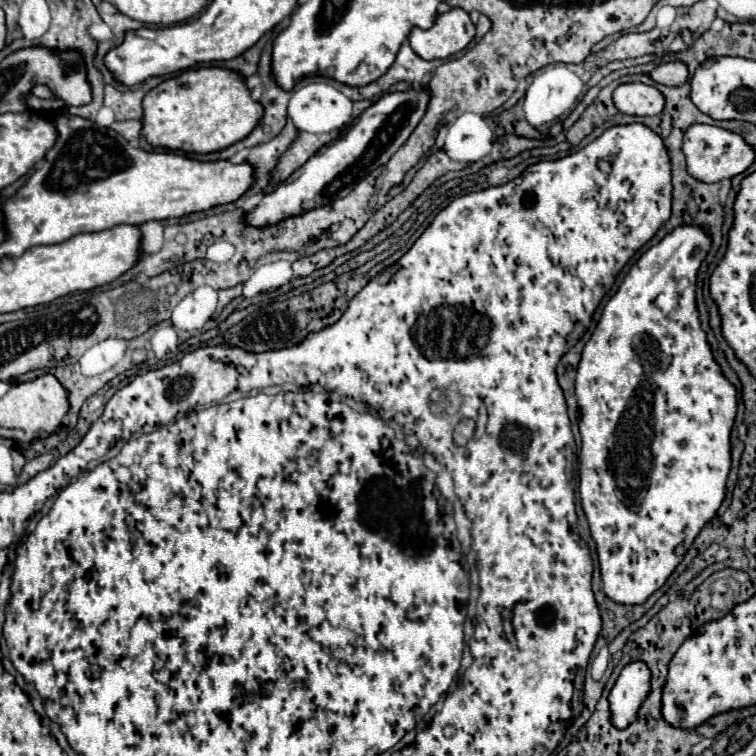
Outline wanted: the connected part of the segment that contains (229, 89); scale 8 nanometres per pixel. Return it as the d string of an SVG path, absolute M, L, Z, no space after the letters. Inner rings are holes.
M200 66L172 74L144 96L142 106L142 134L152 146L196 154L216 152L242 140L264 116L264 108L252 98L246 78L220 66Z

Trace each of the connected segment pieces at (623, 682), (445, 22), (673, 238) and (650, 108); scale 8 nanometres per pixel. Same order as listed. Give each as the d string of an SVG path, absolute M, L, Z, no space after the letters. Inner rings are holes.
M632 662L620 672L608 700L612 710L612 724L626 728L650 692L650 670L644 662Z
M452 8L440 14L430 30L412 28L410 32L410 46L412 50L424 58L448 58L460 50L464 50L476 34L476 28L462 8Z
M682 224L680 228L674 228L670 234L666 234L656 246L652 246L648 252L640 256L640 260L630 268L626 274L622 286L618 292L606 302L602 316L596 324L596 330L592 332L590 340L586 342L582 350L582 358L576 372L574 382L574 394L580 408L580 436L582 436L582 448L580 448L580 496L582 496L582 508L590 524L590 534L596 542L598 558L600 558L600 572L602 572L602 590L604 594L618 602L618 604L644 604L674 572L674 568L682 562L684 554L692 546L698 532L716 516L722 500L726 498L726 480L732 466L732 454L730 454L730 434L734 426L734 418L738 412L738 398L734 384L728 382L728 378L722 374L718 362L712 356L710 344L706 340L706 334L700 324L700 314L696 308L696 280L698 280L698 268L704 262L712 248L712 238L708 232L700 232L700 228L692 228L690 224ZM680 442L686 442L686 448L680 446Z
M620 84L612 94L614 106L630 116L656 116L664 108L664 96L648 84Z

